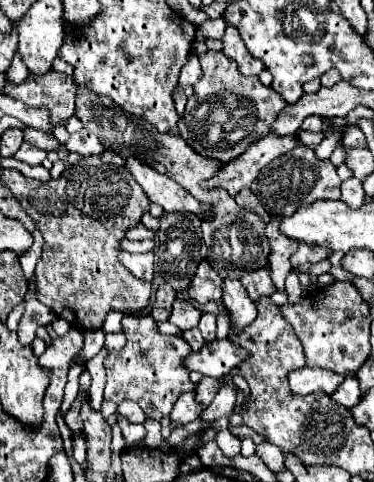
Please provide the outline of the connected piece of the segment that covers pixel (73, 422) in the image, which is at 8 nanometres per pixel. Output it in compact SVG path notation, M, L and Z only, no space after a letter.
M80 392L78 398L74 400L74 404L70 406L70 410L64 414L64 420L66 420L66 426L72 430L72 432L82 432L82 422L80 422L80 404L86 400L86 394Z

